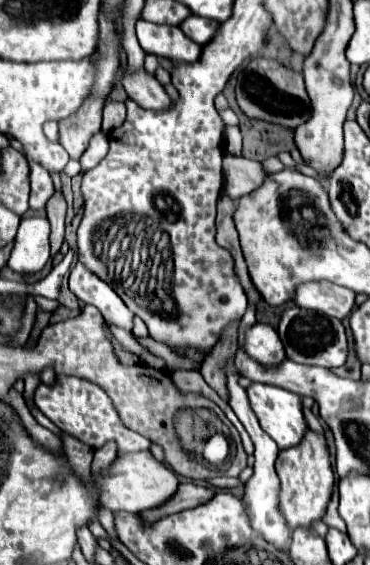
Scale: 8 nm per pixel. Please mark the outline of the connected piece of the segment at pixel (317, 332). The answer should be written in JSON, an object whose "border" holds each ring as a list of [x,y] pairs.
{"border":[[[289,307],[281,315],[281,323],[277,327],[279,337],[285,345],[287,359],[301,363],[301,365],[315,365],[315,367],[341,367],[347,361],[349,355],[349,343],[345,335],[345,327],[339,319],[327,317],[317,311],[307,311],[301,307]]]}

